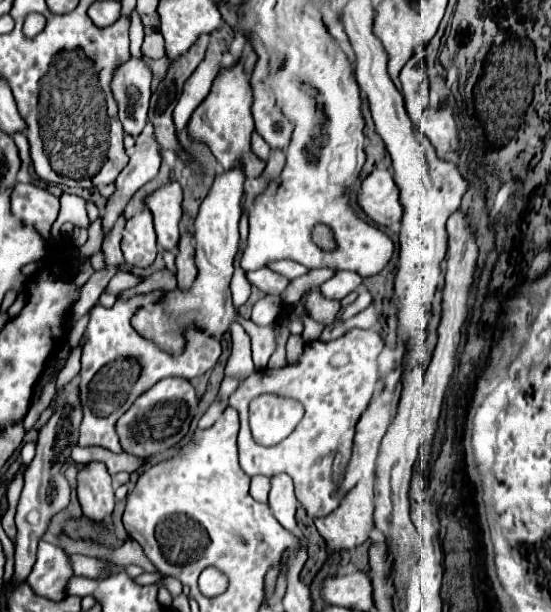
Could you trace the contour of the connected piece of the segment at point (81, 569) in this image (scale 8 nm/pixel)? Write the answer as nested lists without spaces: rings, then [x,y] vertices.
[[[67,555],[73,573],[75,575],[83,575],[89,579],[103,579],[109,575],[109,567],[105,563],[99,563],[93,557],[83,557],[83,555]]]

